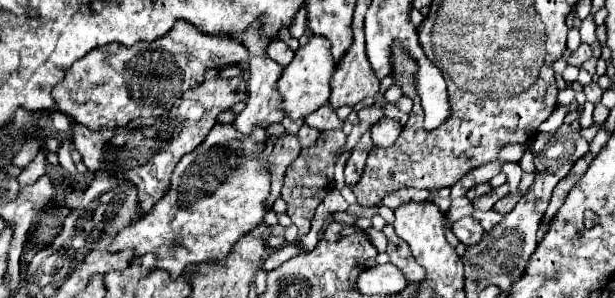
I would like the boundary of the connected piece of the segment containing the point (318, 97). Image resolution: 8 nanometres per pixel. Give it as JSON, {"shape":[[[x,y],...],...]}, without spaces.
{"shape":[[[311,35],[309,43],[295,53],[293,61],[285,67],[285,71],[281,73],[281,77],[277,81],[277,91],[283,99],[281,109],[283,109],[285,115],[289,115],[289,119],[293,119],[293,121],[303,119],[309,113],[317,111],[319,107],[327,105],[329,93],[331,93],[329,79],[335,71],[333,67],[335,67],[335,63],[333,63],[333,57],[329,53],[329,41],[323,39],[323,37]]]}

